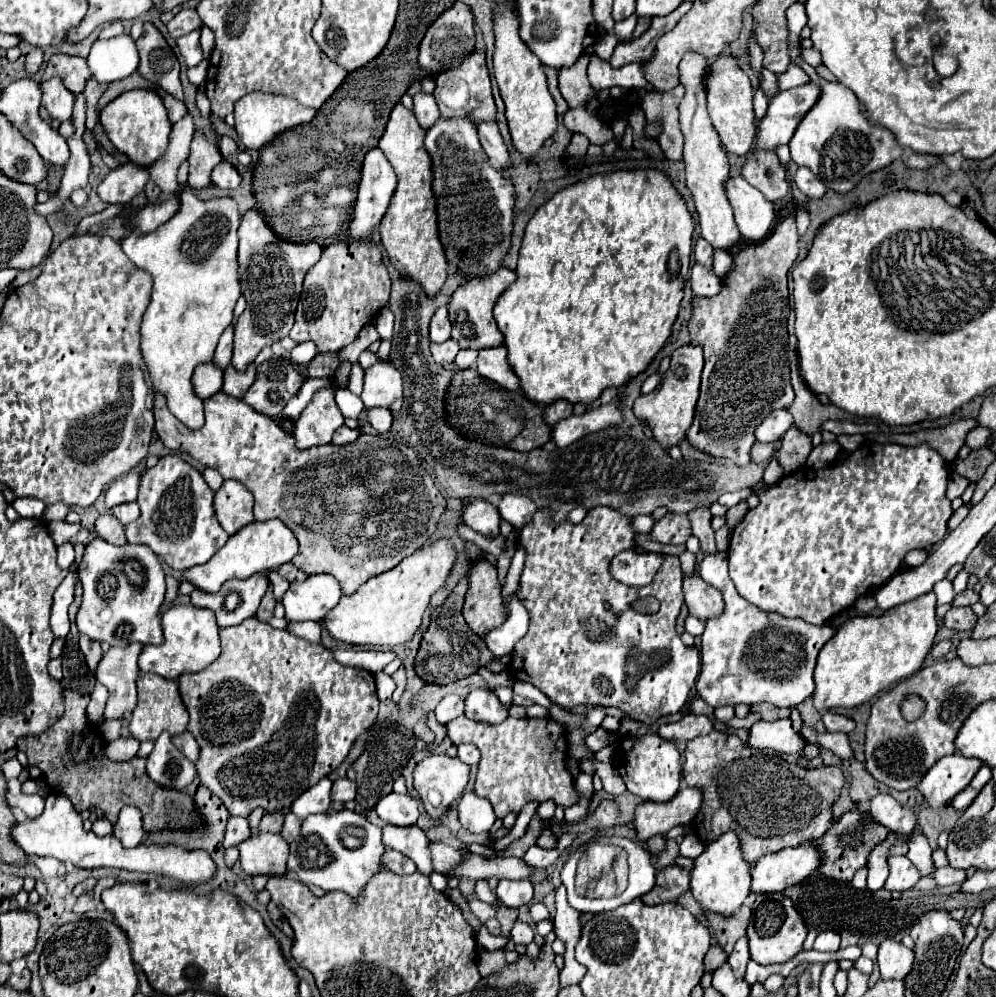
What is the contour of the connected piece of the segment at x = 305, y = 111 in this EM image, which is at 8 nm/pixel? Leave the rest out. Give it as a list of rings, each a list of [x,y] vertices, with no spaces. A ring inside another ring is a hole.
[[[262,92],[246,94],[244,98],[240,98],[236,102],[236,108],[234,108],[236,134],[238,134],[240,142],[246,146],[246,150],[262,150],[280,132],[300,126],[300,124],[306,124],[314,116],[316,116],[316,110],[312,110],[312,108],[304,108],[286,96],[274,96],[274,94],[262,94]]]

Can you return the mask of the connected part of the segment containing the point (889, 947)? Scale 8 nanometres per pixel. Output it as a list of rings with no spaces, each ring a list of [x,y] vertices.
[[[884,940],[878,950],[878,968],[882,980],[904,980],[914,964],[914,952],[902,942]]]

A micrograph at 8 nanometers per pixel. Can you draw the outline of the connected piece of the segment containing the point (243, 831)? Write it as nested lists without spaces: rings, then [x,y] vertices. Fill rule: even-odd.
[[[230,818],[228,824],[226,824],[226,832],[224,832],[224,848],[238,846],[246,838],[250,838],[250,834],[252,832],[248,828],[248,820],[246,818]]]

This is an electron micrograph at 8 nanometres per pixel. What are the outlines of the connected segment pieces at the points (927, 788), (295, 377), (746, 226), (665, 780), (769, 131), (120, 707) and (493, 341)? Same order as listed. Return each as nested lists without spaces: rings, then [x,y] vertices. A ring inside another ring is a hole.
[[[960,752],[944,756],[926,772],[916,790],[924,796],[924,804],[928,808],[940,810],[970,784],[980,766],[980,760],[962,756]]]
[[[272,358],[270,362],[258,366],[256,382],[250,386],[242,400],[256,412],[278,418],[300,386],[302,376],[292,368],[292,364],[280,358]]]
[[[742,176],[730,178],[726,190],[742,238],[750,242],[764,240],[776,220],[774,204],[768,202],[762,192],[754,190],[754,186],[750,186]]]
[[[646,734],[640,738],[624,736],[616,746],[616,770],[622,776],[626,790],[640,796],[642,800],[668,802],[676,796],[680,784],[680,752],[674,742],[666,742],[658,734]]]
[[[812,82],[782,90],[770,98],[766,116],[758,122],[756,140],[750,154],[776,152],[778,146],[788,144],[804,114],[814,106],[814,100],[818,100],[818,86]]]
[[[130,644],[126,648],[110,648],[102,656],[96,668],[96,680],[104,684],[110,694],[104,720],[124,720],[136,708],[136,660],[140,650],[140,644]]]
[[[498,268],[498,272],[490,274],[488,278],[482,280],[468,280],[464,282],[450,298],[448,312],[450,312],[450,322],[452,322],[452,338],[460,344],[460,348],[472,348],[472,350],[482,350],[482,348],[498,348],[504,344],[502,332],[496,326],[496,320],[492,316],[492,308],[496,300],[504,294],[508,286],[516,282],[516,274],[508,268]]]

